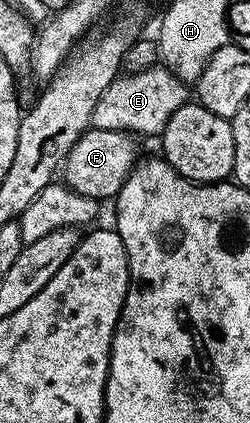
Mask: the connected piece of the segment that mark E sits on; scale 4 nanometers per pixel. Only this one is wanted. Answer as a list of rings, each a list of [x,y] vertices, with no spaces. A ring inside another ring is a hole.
[[[165,65],[145,67],[142,71],[119,74],[118,78],[104,89],[96,109],[92,109],[91,127],[112,129],[138,135],[161,136],[168,125],[168,117],[185,103],[191,102],[192,91],[186,82],[171,73]],[[135,131],[135,132],[134,132]],[[138,134],[138,135],[137,135]]]

